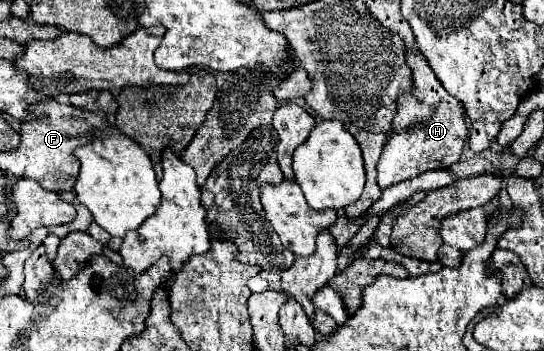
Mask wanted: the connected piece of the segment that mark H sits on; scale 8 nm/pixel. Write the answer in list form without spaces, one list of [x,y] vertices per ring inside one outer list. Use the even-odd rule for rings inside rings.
[[[417,48],[405,52],[411,68],[413,90],[403,92],[397,98],[397,114],[393,118],[393,134],[383,146],[381,160],[377,164],[377,184],[383,188],[399,184],[407,178],[415,178],[427,170],[447,170],[451,164],[461,160],[463,146],[467,142],[465,108],[453,98],[443,84],[437,80],[429,62]]]

